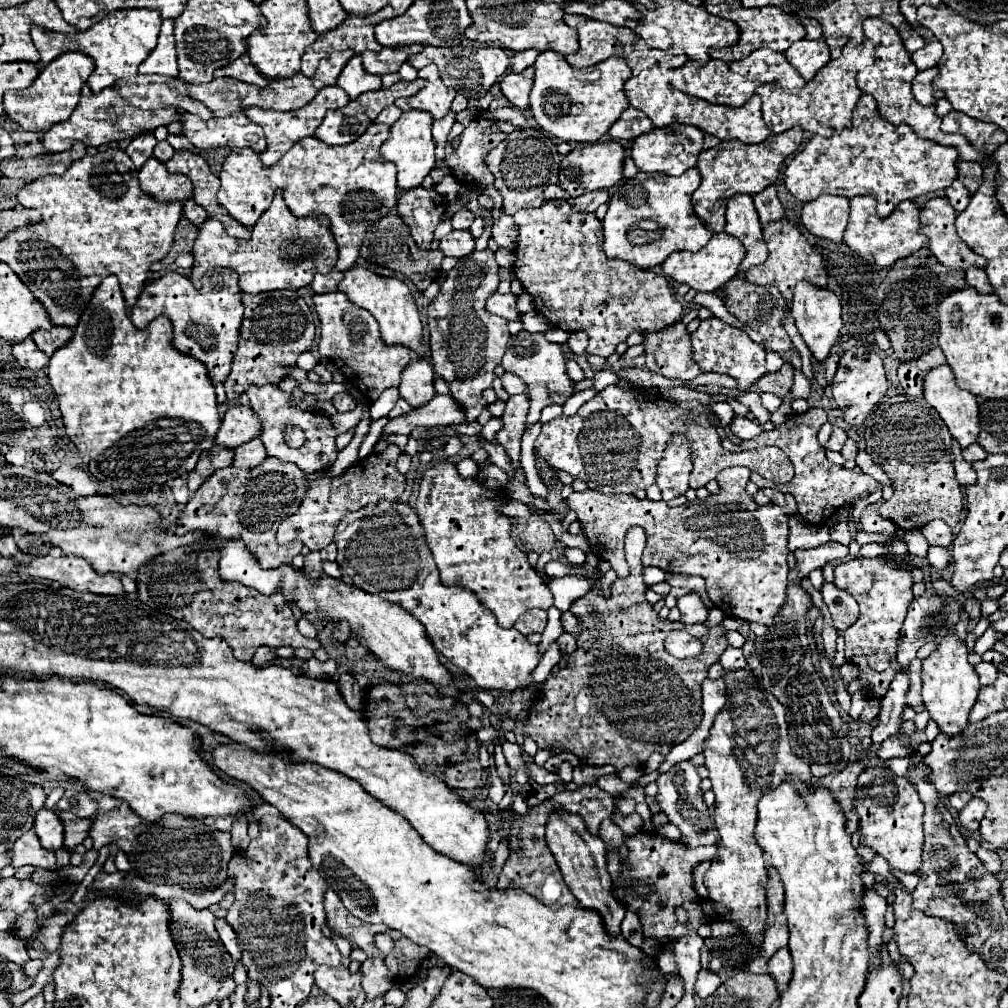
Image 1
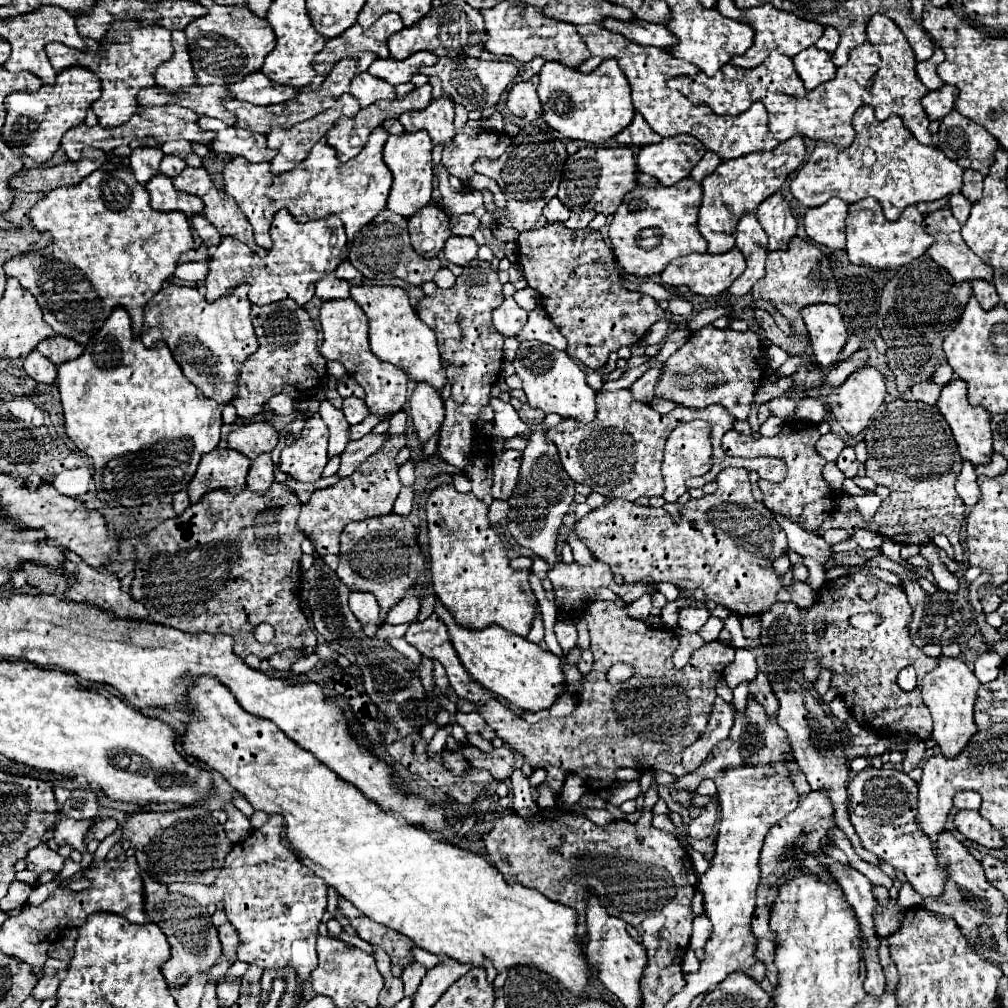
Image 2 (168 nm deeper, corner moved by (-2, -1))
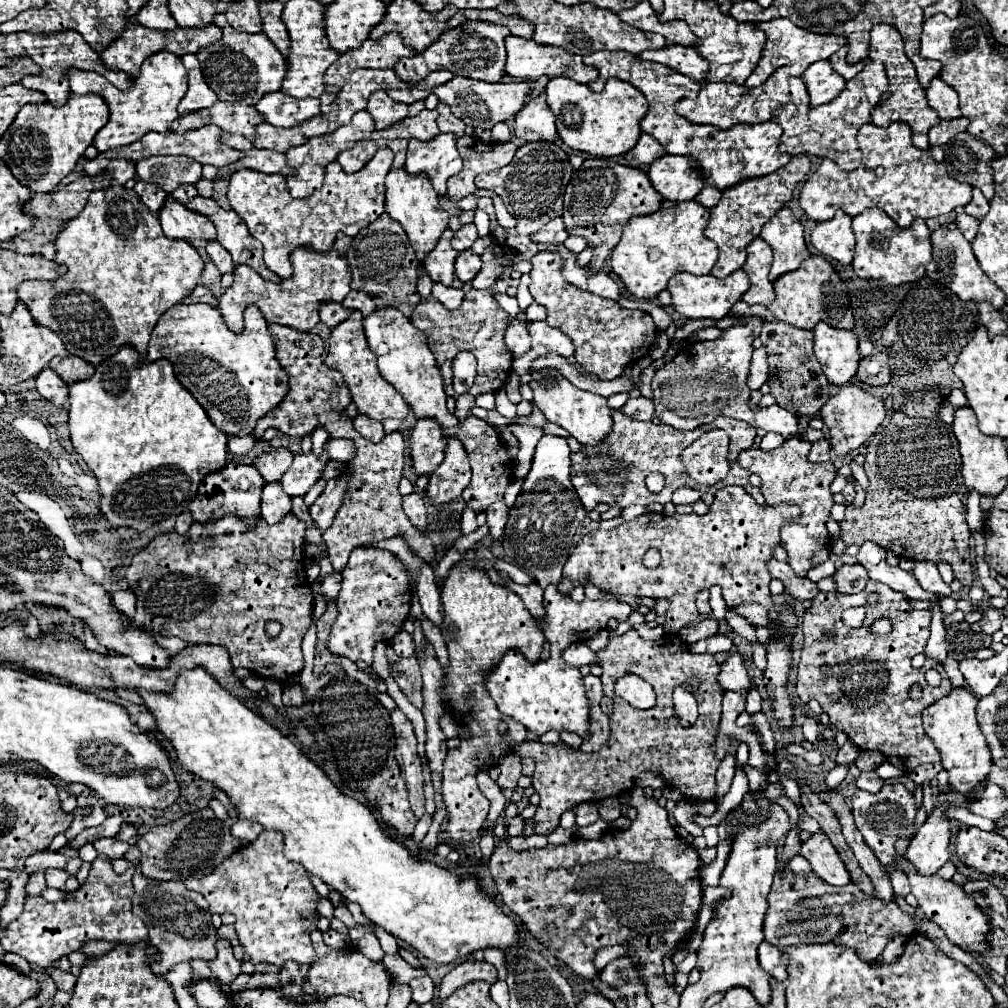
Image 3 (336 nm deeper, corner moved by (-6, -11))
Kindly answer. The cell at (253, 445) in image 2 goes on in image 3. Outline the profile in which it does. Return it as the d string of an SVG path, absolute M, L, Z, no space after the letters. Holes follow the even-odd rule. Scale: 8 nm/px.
M279 447L279 449L261 453L259 457L255 457L253 465L263 475L263 479L271 483L271 481L279 481L283 477L283 473L289 469L291 461L293 461L293 453L285 447Z

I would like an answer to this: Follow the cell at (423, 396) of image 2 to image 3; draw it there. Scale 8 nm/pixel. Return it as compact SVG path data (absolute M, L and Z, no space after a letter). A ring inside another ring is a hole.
M417 419L411 433L411 459L415 475L431 475L443 459L445 435L433 419Z

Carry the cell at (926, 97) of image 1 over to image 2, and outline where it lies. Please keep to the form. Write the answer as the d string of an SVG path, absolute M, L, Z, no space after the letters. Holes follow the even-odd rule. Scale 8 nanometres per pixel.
M943 85L937 91L931 91L923 97L923 109L929 117L929 121L941 121L947 113L955 109L957 101L957 89L951 85Z

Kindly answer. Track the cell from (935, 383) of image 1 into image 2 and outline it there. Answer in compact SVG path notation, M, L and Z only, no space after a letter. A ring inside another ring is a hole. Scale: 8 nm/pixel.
M957 379L957 381L951 381L949 385L945 385L943 391L941 391L937 407L943 413L943 417L947 419L951 431L953 431L953 437L955 437L955 443L959 447L961 457L965 461L973 463L973 467L987 465L991 461L991 455L993 455L993 435L991 435L991 427L989 427L991 415L985 413L985 409L981 409L981 407L971 407L969 405L965 381Z

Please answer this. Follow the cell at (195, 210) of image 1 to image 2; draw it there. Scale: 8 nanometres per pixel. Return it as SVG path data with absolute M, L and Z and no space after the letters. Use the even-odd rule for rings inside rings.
M203 215L193 217L193 229L199 233L199 237L203 239L203 243L207 247L217 247L221 243L221 235L217 233L217 229Z

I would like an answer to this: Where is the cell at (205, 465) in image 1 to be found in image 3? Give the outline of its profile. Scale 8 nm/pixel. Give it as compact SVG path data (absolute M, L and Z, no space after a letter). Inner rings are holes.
M229 461L221 471L213 471L201 481L197 497L189 505L189 511L191 511L193 519L199 523L205 523L211 519L221 519L223 515L233 513L233 515L249 519L249 523L255 525L255 521L261 513L259 501L261 501L261 487L263 485L265 485L265 479L259 475L259 471L253 465L239 463L239 469L237 469L237 463Z

